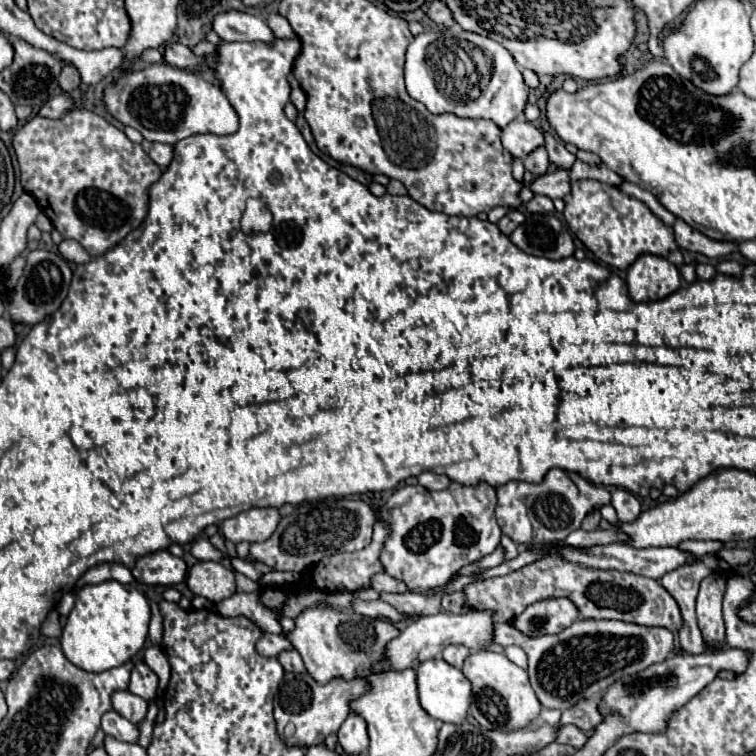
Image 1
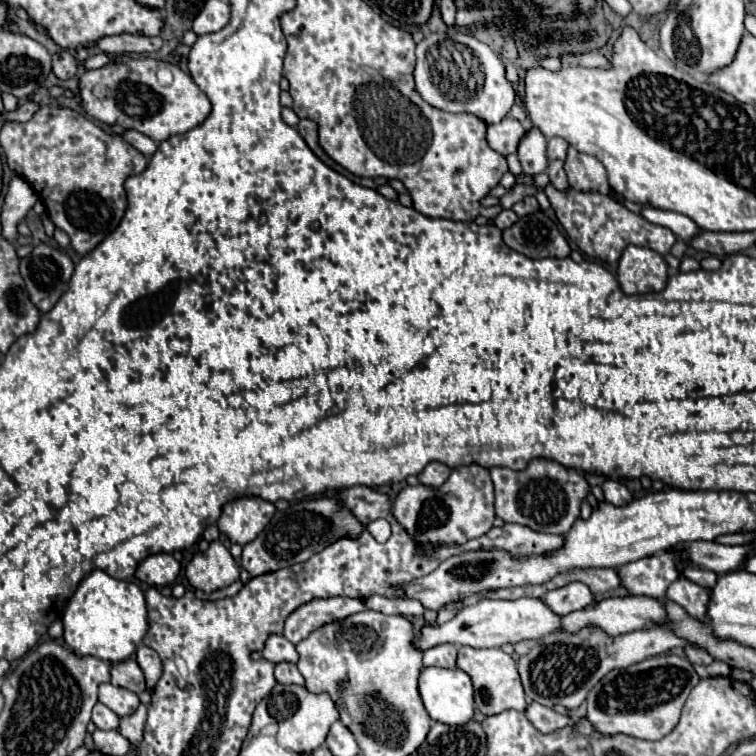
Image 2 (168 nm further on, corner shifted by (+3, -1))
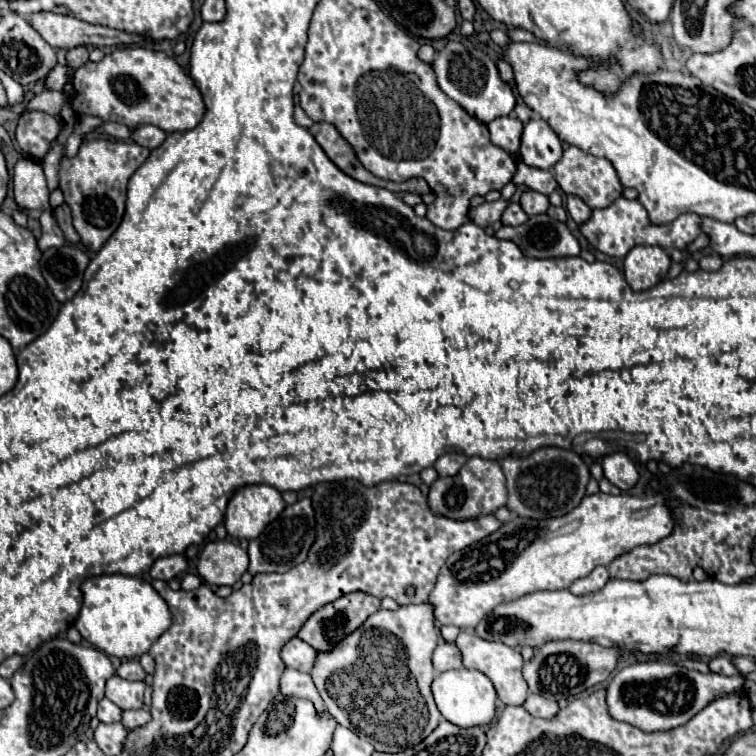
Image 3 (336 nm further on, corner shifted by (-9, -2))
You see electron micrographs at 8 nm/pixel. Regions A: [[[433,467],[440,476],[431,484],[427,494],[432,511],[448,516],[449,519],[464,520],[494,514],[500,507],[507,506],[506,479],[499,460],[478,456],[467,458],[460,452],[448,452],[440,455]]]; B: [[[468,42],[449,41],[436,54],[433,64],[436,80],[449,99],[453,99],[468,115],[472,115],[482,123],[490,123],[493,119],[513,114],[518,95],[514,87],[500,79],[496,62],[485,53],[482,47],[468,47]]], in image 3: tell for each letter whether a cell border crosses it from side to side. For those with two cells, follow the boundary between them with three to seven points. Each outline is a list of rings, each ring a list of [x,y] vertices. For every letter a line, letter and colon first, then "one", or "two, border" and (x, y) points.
A: two, border (467, 458), (453, 475), (439, 477)
B: one

